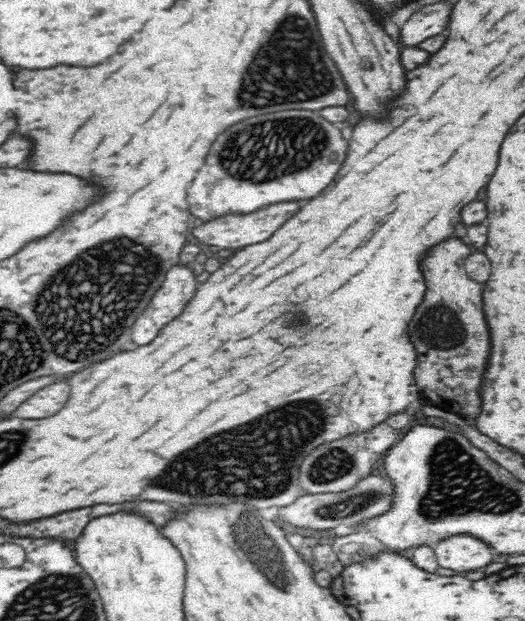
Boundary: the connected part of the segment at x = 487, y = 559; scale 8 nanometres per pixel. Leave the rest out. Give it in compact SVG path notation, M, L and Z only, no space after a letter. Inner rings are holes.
M471 535L449 536L436 543L434 552L437 553L439 568L453 569L462 574L484 570L493 563L493 549Z

